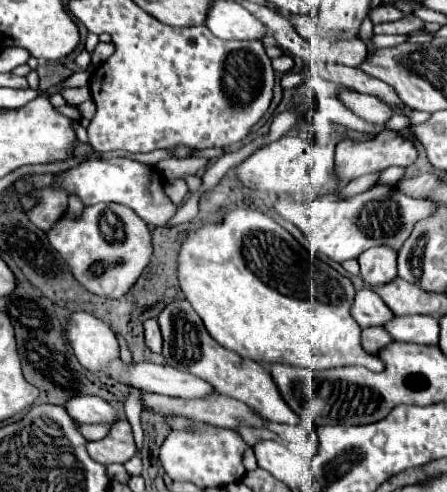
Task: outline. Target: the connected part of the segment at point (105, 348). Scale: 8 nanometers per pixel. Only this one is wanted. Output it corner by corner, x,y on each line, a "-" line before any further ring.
87,312
69,318
67,338
77,360
93,374
107,374
107,364
119,358
119,340
109,324

